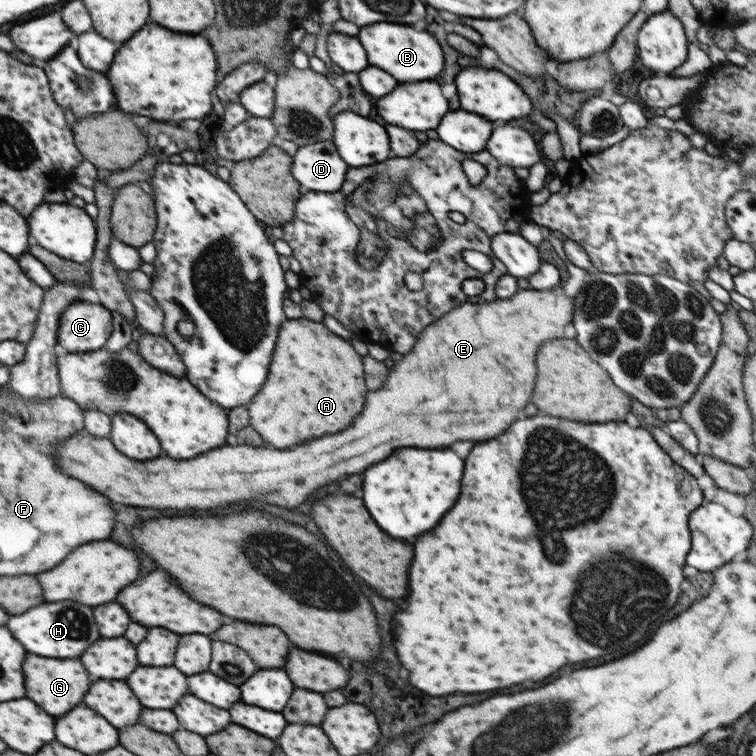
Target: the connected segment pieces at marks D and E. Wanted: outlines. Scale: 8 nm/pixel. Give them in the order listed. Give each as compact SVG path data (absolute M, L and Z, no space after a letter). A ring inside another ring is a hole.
M314 142L299 147L292 162L292 176L308 190L334 192L345 181L349 166L333 142Z
M556 286L550 290L534 290L534 289L519 289L514 296L507 299L496 299L492 302L484 302L481 304L464 303L460 306L454 307L452 310L446 312L438 320L429 324L418 337L414 348L407 352L401 360L395 362L394 366L389 370L390 376L386 380L386 386L382 386L382 390L376 390L376 396L370 392L366 398L366 406L362 410L362 414L354 420L354 430L356 432L342 432L342 434L332 434L332 436L324 436L312 442L306 442L302 446L296 446L292 450L274 450L274 448L252 448L252 446L222 446L216 450L210 450L206 454L200 454L192 460L174 460L168 456L160 456L154 460L146 460L146 462L138 462L138 460L130 460L128 456L124 456L122 452L118 452L115 446L112 446L113 441L109 437L98 437L88 433L85 429L76 431L74 435L66 437L60 441L56 446L54 458L58 459L58 466L62 466L64 474L70 474L72 478L82 478L88 486L94 486L94 490L98 490L100 494L106 494L106 498L110 498L112 502L120 502L126 506L154 506L154 508L178 508L178 510L186 510L186 508L210 508L210 506L226 506L226 504L234 504L234 502L242 502L242 500L264 500L268 504L278 504L278 506L288 506L294 508L298 504L302 504L308 494L312 494L316 488L330 484L334 480L338 480L340 476L354 474L354 472L362 472L366 470L370 464L382 462L384 458L388 458L396 448L402 446L412 446L412 448L440 448L440 446L450 446L456 440L490 440L496 434L500 436L516 418L518 412L524 410L526 402L530 400L532 392L534 392L534 378L536 378L536 368L534 368L534 354L538 352L540 345L546 341L553 339L564 339L564 328L566 324L573 322L572 312L574 312L574 299L568 297L564 293L564 289Z

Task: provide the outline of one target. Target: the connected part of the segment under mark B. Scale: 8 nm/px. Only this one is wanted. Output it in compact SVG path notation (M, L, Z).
M378 22L374 25L359 27L357 40L362 44L372 66L378 66L392 74L398 82L418 82L432 80L442 70L442 46L430 32L414 30L412 26L398 26L390 22Z

